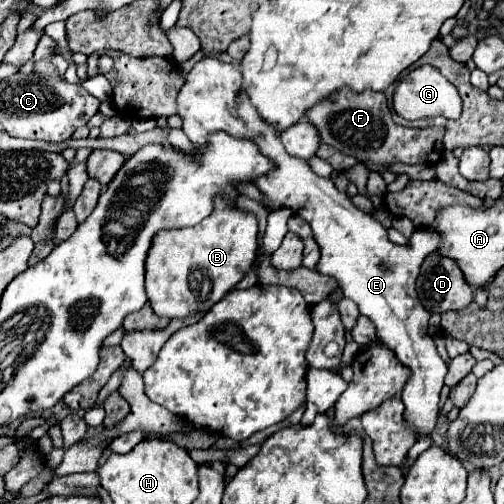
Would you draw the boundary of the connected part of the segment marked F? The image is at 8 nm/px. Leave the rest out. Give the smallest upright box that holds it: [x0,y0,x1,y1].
[307,87,445,165]

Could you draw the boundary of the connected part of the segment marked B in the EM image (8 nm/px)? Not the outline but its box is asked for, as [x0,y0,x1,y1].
[145,199,257,319]

